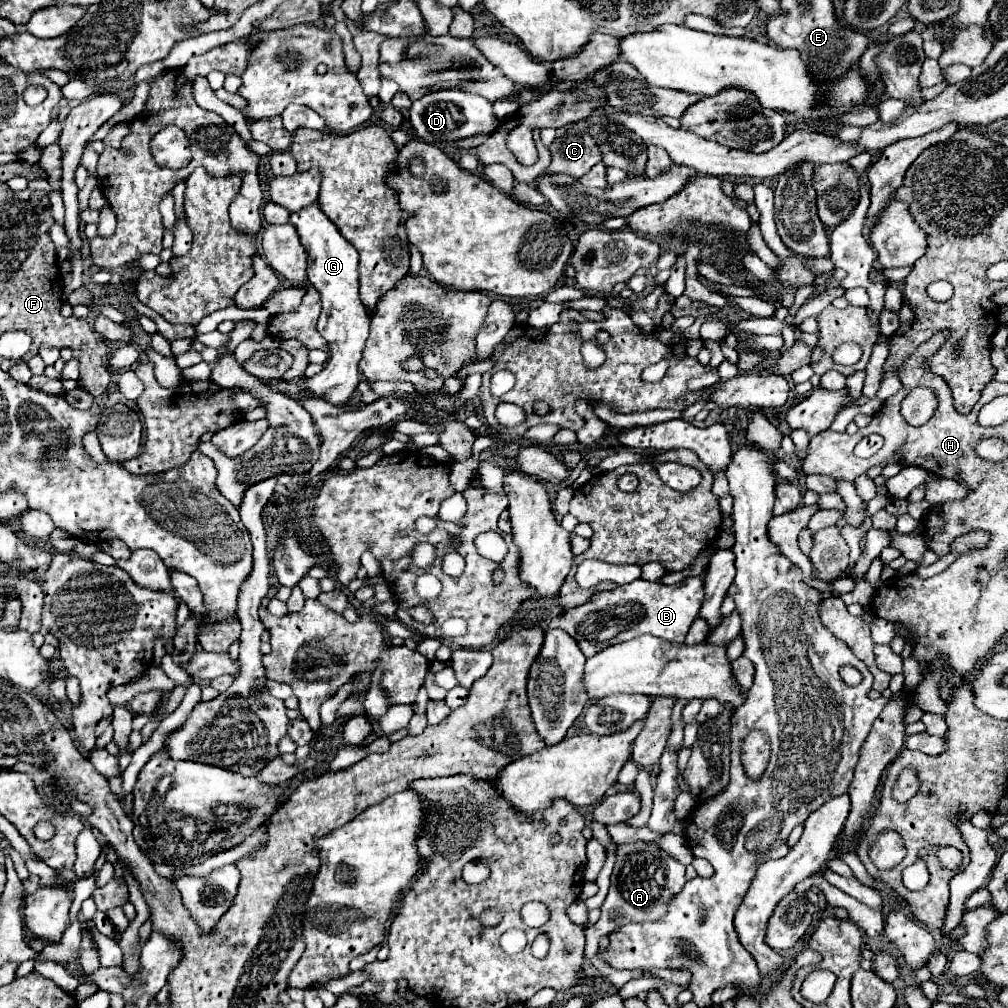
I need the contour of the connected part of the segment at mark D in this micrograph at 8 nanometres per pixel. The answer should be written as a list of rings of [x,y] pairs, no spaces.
[[[436,91],[430,93],[410,107],[410,123],[420,139],[426,143],[456,143],[468,137],[474,137],[478,133],[494,133],[500,121],[492,113],[492,103],[480,95],[470,95],[464,91]]]

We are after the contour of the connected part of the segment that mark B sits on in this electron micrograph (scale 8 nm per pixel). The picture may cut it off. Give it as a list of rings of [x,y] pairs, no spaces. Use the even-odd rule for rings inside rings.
[[[704,573],[696,577],[688,577],[676,585],[636,579],[628,585],[616,587],[614,591],[596,593],[584,605],[564,611],[564,617],[552,619],[550,627],[560,627],[566,633],[570,633],[578,641],[586,657],[592,657],[594,653],[614,643],[630,641],[644,633],[650,633],[654,637],[672,643],[684,643],[684,637],[692,621],[698,617],[702,601],[704,601]]]

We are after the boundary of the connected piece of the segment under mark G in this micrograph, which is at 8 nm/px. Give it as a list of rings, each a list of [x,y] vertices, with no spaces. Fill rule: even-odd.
[[[318,203],[292,213],[290,223],[296,227],[300,241],[308,253],[308,281],[322,297],[322,313],[318,317],[318,333],[330,345],[330,359],[324,369],[304,383],[310,396],[321,397],[324,401],[344,407],[354,393],[358,377],[358,361],[368,339],[368,311],[358,297],[358,251],[348,239],[336,229],[336,225],[318,209]]]

